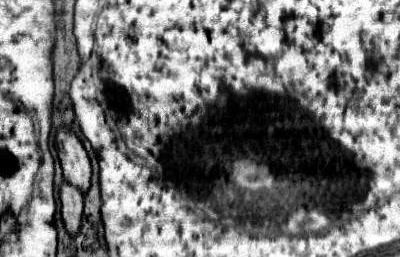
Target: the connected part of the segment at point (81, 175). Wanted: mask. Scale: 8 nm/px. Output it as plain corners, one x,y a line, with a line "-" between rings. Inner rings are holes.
60,128
56,136
56,150
64,170
64,180
76,186
82,194
86,194
90,188
92,168
90,168
90,158
78,136
74,136
68,128

